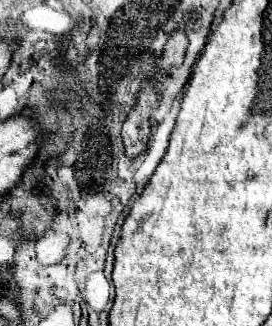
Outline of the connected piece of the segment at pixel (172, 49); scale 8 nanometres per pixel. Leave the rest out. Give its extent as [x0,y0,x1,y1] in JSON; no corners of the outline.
[160,20,188,68]

